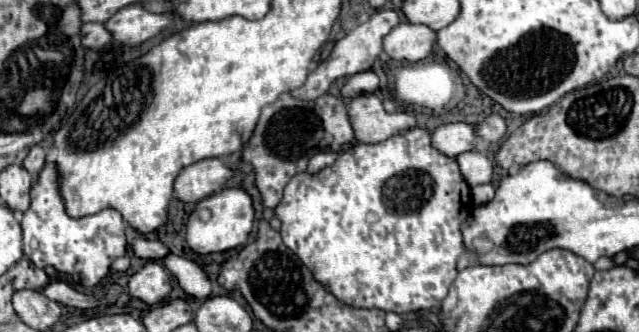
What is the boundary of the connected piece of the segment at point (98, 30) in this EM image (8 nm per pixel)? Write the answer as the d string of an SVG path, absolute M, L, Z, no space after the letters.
M83 24L81 38L83 38L83 48L91 50L99 50L107 42L111 42L111 34L105 30L103 24Z

